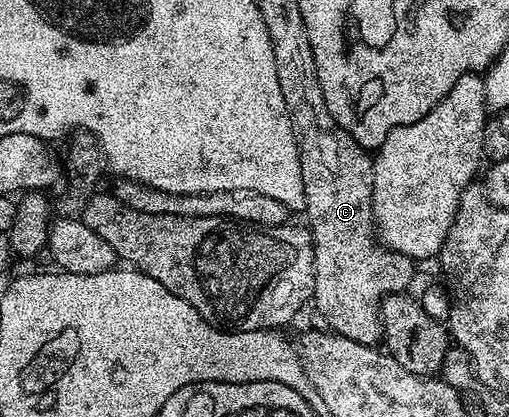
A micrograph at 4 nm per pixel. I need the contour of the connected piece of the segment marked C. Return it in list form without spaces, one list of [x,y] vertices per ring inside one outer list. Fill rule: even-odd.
[[[301,41],[303,47],[279,47],[271,49],[275,57],[275,73],[279,77],[279,89],[283,93],[285,108],[289,110],[289,120],[293,126],[293,134],[297,136],[297,145],[301,153],[301,193],[303,196],[303,214],[305,213],[309,232],[313,235],[314,264],[324,258],[339,261],[344,271],[317,271],[313,275],[313,299],[317,302],[317,311],[330,323],[336,334],[346,335],[351,341],[359,341],[377,345],[383,339],[383,320],[381,317],[381,301],[388,295],[399,295],[408,292],[413,283],[414,260],[407,256],[401,259],[401,275],[379,275],[379,265],[367,267],[367,273],[361,275],[361,259],[365,253],[343,243],[335,241],[365,241],[365,223],[375,225],[373,221],[373,155],[366,148],[360,147],[343,128],[337,126],[327,109],[327,101],[323,97],[323,89],[319,85],[319,73],[315,69],[315,53],[311,53],[311,43]]]

